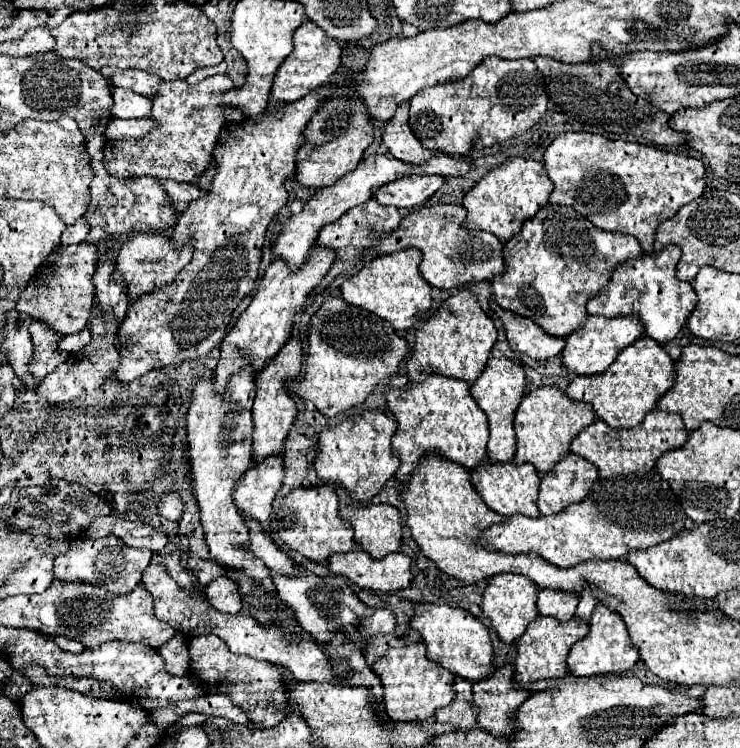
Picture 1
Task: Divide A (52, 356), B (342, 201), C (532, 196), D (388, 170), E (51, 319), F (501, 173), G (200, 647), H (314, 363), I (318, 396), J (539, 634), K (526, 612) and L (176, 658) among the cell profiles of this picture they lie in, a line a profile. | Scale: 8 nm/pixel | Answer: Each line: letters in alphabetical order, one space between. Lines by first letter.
A
B D
C F
E
G
H I
J
K
L

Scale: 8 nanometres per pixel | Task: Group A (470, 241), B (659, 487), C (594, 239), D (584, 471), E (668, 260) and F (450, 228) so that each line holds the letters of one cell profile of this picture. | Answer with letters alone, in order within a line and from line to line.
A F
B
C
D
E

